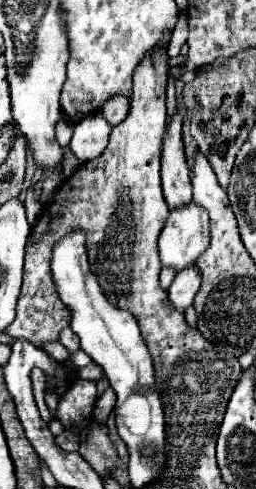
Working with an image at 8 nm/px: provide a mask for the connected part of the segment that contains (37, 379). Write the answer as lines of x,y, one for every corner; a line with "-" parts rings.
34,368
31,371
30,376
32,380
32,389
35,402
45,424
49,424
49,422
52,420
52,417
44,399
46,377
44,377
44,372
39,368

